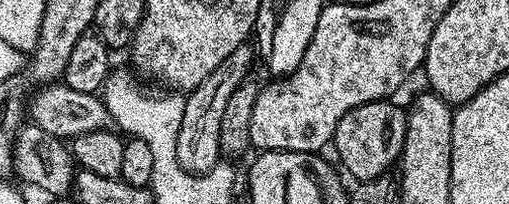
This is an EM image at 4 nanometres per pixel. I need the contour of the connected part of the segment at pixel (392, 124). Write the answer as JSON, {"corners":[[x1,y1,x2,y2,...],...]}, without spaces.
{"corners":[[394,100,370,101,353,111,349,111,337,123,337,131,333,138,333,150,339,156,338,164,347,168,346,176,355,177,356,182,372,181,384,176,391,164,398,162,403,156,405,131,407,130,407,114,404,106,394,105]]}

